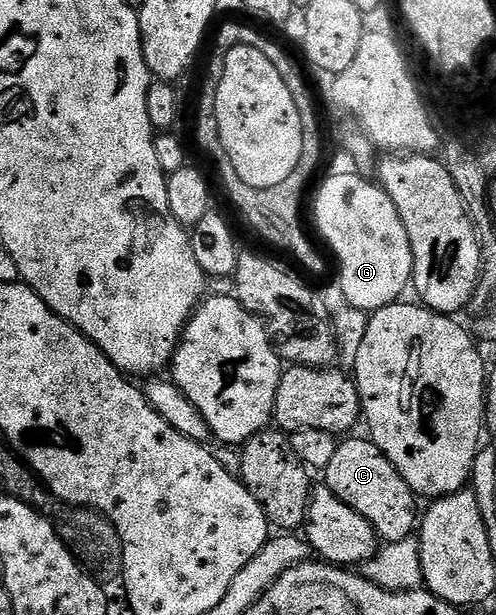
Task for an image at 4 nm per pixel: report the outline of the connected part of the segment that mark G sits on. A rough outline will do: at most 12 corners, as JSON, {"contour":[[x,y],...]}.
{"contour":[[329,176],[315,223],[346,306],[412,286],[409,233],[378,182]]}

